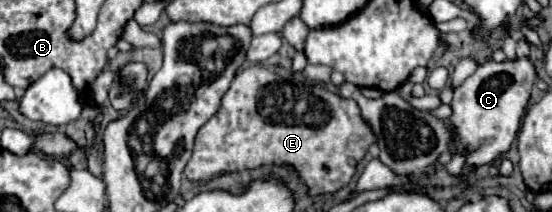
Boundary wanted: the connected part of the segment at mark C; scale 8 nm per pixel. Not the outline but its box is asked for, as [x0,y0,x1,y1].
[447,58,535,164]

